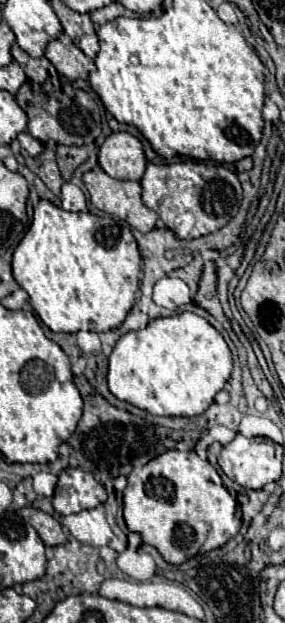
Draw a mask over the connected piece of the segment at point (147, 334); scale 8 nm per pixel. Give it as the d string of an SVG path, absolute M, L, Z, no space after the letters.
M184 311L162 319L152 319L144 329L122 335L108 357L108 387L112 395L128 401L152 415L164 417L196 417L202 415L214 401L216 393L224 389L232 373L232 353L224 337L202 317Z

